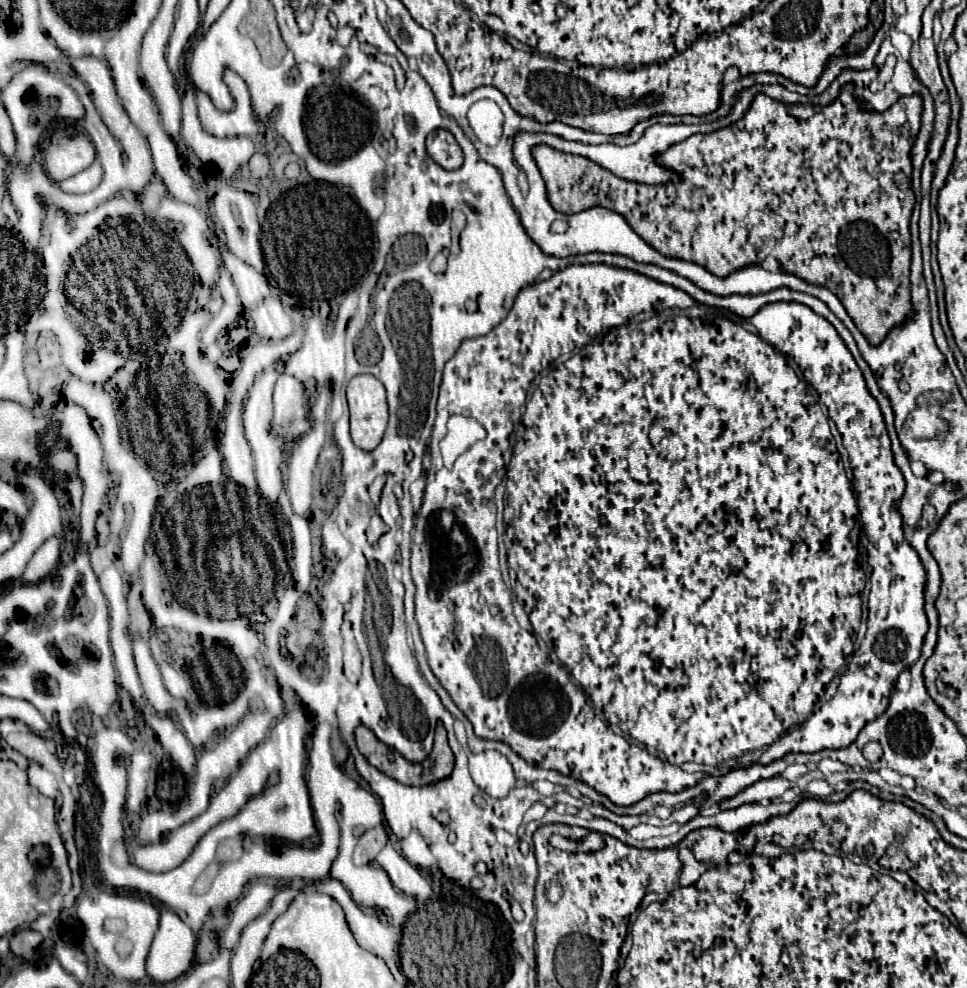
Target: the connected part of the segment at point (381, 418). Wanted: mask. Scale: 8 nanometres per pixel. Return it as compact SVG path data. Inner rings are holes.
M355 375L347 383L353 443L365 451L375 449L387 427L385 387L375 375Z

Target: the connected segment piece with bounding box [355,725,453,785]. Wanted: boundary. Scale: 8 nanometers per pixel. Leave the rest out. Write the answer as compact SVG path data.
M359 725L359 727L355 729L355 737L357 737L357 747L359 747L359 751L367 757L367 761L369 761L373 767L377 767L379 771L383 771L385 775L393 777L395 781L399 781L399 783L403 783L403 785L429 785L429 783L435 783L435 781L439 781L439 779L449 777L449 773L453 771L453 753L451 753L451 749L449 749L449 745L447 745L447 733L445 733L445 729L439 729L439 731L441 731L441 739L435 741L435 747L433 747L431 755L429 755L423 763L411 763L411 761L407 761L407 759L405 759L401 753L397 753L395 749L383 745L383 743L375 737L375 733L371 733L371 729L367 729L365 725Z

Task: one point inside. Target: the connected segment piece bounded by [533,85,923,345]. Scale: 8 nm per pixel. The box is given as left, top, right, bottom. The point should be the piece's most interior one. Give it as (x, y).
(829, 197)

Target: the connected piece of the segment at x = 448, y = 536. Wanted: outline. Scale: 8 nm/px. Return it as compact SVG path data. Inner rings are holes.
M597 263L597 265L569 265L569 267L565 267L565 269L561 269L561 271L557 271L557 273L553 273L553 275L551 275L551 277L549 277L549 279L545 279L545 281L537 281L537 283L533 283L533 285L527 285L527 287L523 287L523 289L521 289L521 291L519 291L519 295L517 295L517 299L515 299L515 305L513 305L513 309L511 309L511 311L509 311L509 315L507 315L507 317L505 317L505 319L503 319L503 321L501 321L501 323L499 323L499 325L497 325L497 327L495 327L495 329L493 329L493 331L489 331L489 333L487 333L487 335L481 335L481 337L473 337L473 339L465 339L465 341L463 341L463 343L461 343L461 347L459 347L459 349L457 349L457 353L455 353L455 355L453 355L453 357L451 357L451 359L449 359L449 361L447 361L447 365L445 365L445 369L443 369L443 383L441 383L441 391L439 391L439 401L437 401L437 421L435 421L435 427L433 427L433 435L431 435L431 443L429 443L429 451L431 451L431 467L429 467L429 471L427 471L427 473L425 473L425 481L427 481L427 487L425 487L425 497L423 497L423 507L421 507L421 511L419 511L419 513L417 513L417 517L415 517L415 527L413 527L413 533L411 533L411 535L413 535L413 547L411 547L411 577L412 577L412 579L413 579L413 583L415 583L415 587L417 587L417 593L415 593L415 619L417 619L417 623L419 623L419 629L421 629L421 637L423 637L423 643L425 643L425 649L427 649L427 659L429 659L429 667L431 667L431 671L433 671L433 673L435 673L435 677L437 677L437 679L439 679L439 681L441 681L441 685L443 685L443 687L445 687L445 689L447 689L447 693L449 693L449 695L451 695L451 699L453 699L453 701L455 701L455 705L457 705L457 707L459 707L459 709L461 709L461 711L463 711L463 713L465 713L465 717L467 717L467 719L469 719L469 721L471 721L471 725L473 725L473 731L475 731L475 735L477 735L477 737L481 737L481 739L489 739L489 741L495 741L495 739L497 739L497 741L503 741L503 743L507 743L507 745L509 745L509 747L511 747L511 749L513 749L513 751L515 751L515 753L519 753L519 757L523 757L523 759L525 759L525 761L527 761L527 763L529 763L529 765L535 765L535 767L543 767L543 769L553 769L553 771L559 771L559 773L563 773L563 775L567 775L567 777L573 777L573 779L579 779L579 781L583 781L583 783L587 783L587 785L589 785L589 787L593 787L593 789L595 789L595 791L597 791L597 793L601 793L601 795L605 795L605 797L609 797L609 801L613 801L613 803L615 803L615 805L621 805L621 807L627 807L627 805L635 805L635 803L639 803L639 801L641 801L641 799L645 799L645 797L647 797L647 795L651 795L651 793L659 793L659 791L667 791L667 793L679 793L679 791L683 791L683 789L687 789L687 787L693 787L693 785L695 785L695 783L697 783L697 781L699 781L699 779L701 779L701 777L703 777L703 773L685 773L685 771L681 771L681 765L683 765L683 763L687 763L687 761L695 761L695 757L697 757L697 761L703 761L703 765L707 765L707 767L719 767L719 765L723 765L723 763L725 763L725 761L729 761L729 759L733 759L733 761L739 761L739 763L743 763L743 765L753 765L753 763L763 763L763 765L767 765L767 763L771 763L771 761L775 761L775 759L779 759L779 757L783 757L783 755L787 755L787 753L817 753L817 751L823 751L823 749L845 749L845 747L849 747L849 745L851 745L851 743L853 743L853 741L855 741L855 739L857 739L857 735L859 735L859 731L861 731L861 729L863 729L863 727L865 727L865 723L869 723L869 721L873 721L873 719L877 719L877 717L879 717L879 715L883 715L883 713L885 713L885 709L887 709L887 705L889 705L889 697L891 697L891 691L893 691L893 685L895 685L895 681L897 681L897 677L899 677L899 673L901 673L901 671L903 671L903 669L907 669L907 667L911 667L911 665L913 665L913 663L915 663L915 661L917 661L917 659L919 659L919 655L921 655L921 647L923 647L923 637L925 637L925 633L927 633L927 615L925 615L925 609L923 609L923 605L925 605L925 601L923 601L923 593L925 593L925 585L927 585L927 573L925 573L925 567L923 567L923 563L921 563L921 559L919 559L919 555L917 555L917 553L915 553L915 549L911 549L911 545L907 545L907 539L905 539L905 537L903 537L903 517L901 517L901 513L899 513L899 501L901 501L901 497L903 497L903 489L905 489L905 481L903 481L903 473L901 473L901 469L899 469L899 467L897 467L897 465L895 465L895 459L893 459L893 453L891 453L891 441L889 441L889 435L887 435L887 429L885 429L885 421L883 421L883 415L881 415L881 409L879 409L879 405L877 405L877 401L875 401L875 399L873 399L873 397L871 397L871 393L867 393L867 385L865 385L865 379L863 379L863 375L861 375L861 371L859 371L859 367L857 367L857 363L855 363L855 359L853 359L853 357L851 357L851 353L849 353L849 349L847 349L847 345L843 345L843 339L841 339L841 337L839 337L839 333L837 333L837 331L835 331L835 327L833 327L833 325L831 325L831 323L829 323L829 321L827 321L827 319L823 319L823 317L819 317L819 315L817 315L817 313L813 313L813 311L811 311L811 309L807 309L807 305L801 305L801 303L793 303L793 301L775 301L775 303L767 303L767 305L763 305L763 307L761 307L761 309L759 309L759 311L757 311L757 313L755 313L755 315L753 315L753 317L751 317L751 319L749 319L749 321L751 321L751 323L753 323L753 325L755 325L755 329L757 329L757 333L751 333L751 331L747 331L747 329L745 329L745 327L743 327L743 325L739 325L739 323L737 323L737 321L733 321L733 319L731 319L731 317L727 317L727 315L719 315L719 317L713 317L713 319L703 319L703 317L697 317L697 319L691 319L691 317L687 317L687 315L681 315L681 313L683 313L683 311L679 311L679 309L687 309L687 307L693 307L693 305L695 305L695 301L693 301L693 299L691 299L691 297L687 297L687 293L683 293L683 291L681 291L681 289L675 289L675 287L671 287L671 285L663 285L663 283L659 283L659 281L655 281L655 279L651 279L651 277L643 277L643 275L641 275L641 273L635 273L635 271L629 271L629 269L619 269L619 267L611 267L611 265L601 265L601 263ZM665 309L667 309L667 313L663 313L663 317L655 317L655 313L659 313L659 311L665 311ZM641 311L643 311L643 325L625 325L625 323L627 323L627 321L629 321L629 319L631 319L631 317L633 317L633 315L637 315L637 313L641 313ZM779 351L783 351L783 353L785 353L785 355L787 355L787 357L789 357L789 359L793 359L793 361L795 361L795 363L797 363L797 365L799 365L799 367L801 367L801 371L803 371L803 375L805 375L805 379L807 379L807 381L809 381L809 383L811 383L811 385L813 385L813 387L815 387L815 391L817 391L817 393L819 393L819 397L821 397L821 401L823 401L823 403L825 403L825 405L827 405L827 409L829 409L829 417L831 417L831 419L833 419L833 420L831 420L831 419L828 419L828 421L827 421L827 417L825 417L825 415L828 415L828 411L823 411L823 409L821 409L821 403L819 403L819 399L817 399L817 393L815 393L815 391L813 391L813 387L811 387L811 385L807 385L807 381L803 381L803 379L801 379L801 377L799 377L799 375L797 375L797 373L795 373L795 369L793 369L793 367L791 367L791 363L789 363L789 361L787 361L787 357L783 357L783 353L779 353ZM555 357L558 357L558 358L557 358L557 359L556 359L556 360L555 360L555 361L554 361L554 365L553 365L553 367L551 367L551 369L549 369L549 371L547 371L547 369L545 369L545 367L547 367L547 365L549 365L549 363L551 363L551 361L553 361L553 359L555 359ZM539 371L543 371L543 373L549 373L549 381L547 381L547 383L545 383L545 379L543 379L543 381L541 381L541 385L537 385L537 384L538 384L538 383L535 383L535 382L533 382L533 383L532 383L532 384L531 384L531 387L530 387L530 390L529 390L529 394L530 394L530 393L532 393L532 392L533 392L533 395L531 395L531 397L529 397L529 399L527 399L527 389L529 389L529 383L531 383L531 379L533 379L533 377L535 377L535 375L537 375L537 373L539 373ZM451 415L465 415L465 417L473 417L473 419L475 419L475 421L477 421L477 423L479 423L479 425L483 425L483 427L485 427L485 431L487 431L487 437L485 437L485 439L483 439L483 441L479 441L479 443L475 443L475 445L473 445L473 447L471 447L471 449L467 449L467 451L466 451L466 452L465 452L465 453L463 453L463 454L462 454L462 455L461 455L461 457L460 457L460 458L458 458L458 459L457 459L457 460L456 460L456 461L455 461L455 463L454 463L454 465L453 465L453 468L452 468L452 469L451 469L451 470L448 470L448 469L445 469L445 465L443 465L443 461L441 461L441 455L439 455L439 439L441 439L441 433L445 433L445 423L447 423L447 419L449 419L449 417L451 417ZM515 421L519 421L519 425L517 425L517 427L515 427L515 445L513 445L513 457L510 457L510 454L509 454L509 453L508 453L508 454L507 454L507 455L505 455L505 459L506 459L506 461L508 461L508 463L509 463L509 461L511 461L511 463L509 463L509 465L507 465L507 471L505 471L505 473L503 473L503 477L501 477L501 479L499 479L499 483L501 483L501 482L502 482L502 481L503 481L503 479L504 479L504 477L505 477L505 485L504 485L504 484L500 484L500 485L499 485L499 486L498 486L498 487L497 487L497 485L495 485L495 487L483 487L483 469L503 469L503 451L505 451L505 449L507 449L507 445L510 445L510 436L511 436L511 434L512 434L512 432L513 432L513 428L514 428L514 426L515 426ZM859 509L861 509L861 521L863 521L863 531L865 531L865 535L867 535L867 539L869 539L869 547L867 547L867 563L869 563L869 567L871 567L871 593L869 593L869 615L867 615L867 635L865 635L865 639L863 639L863 643L861 643L861 645L859 645L859 649L857 649L857 651L855 651L855 655L853 655L853 649L855 649L855 637L857 637L857 631L859 631L859 625L861 625L861 615L863 615L863 597L861 597L861 595L863 595L863 589L865 589L865 583L867 583L867 577L865 577L865 569L863 569L863 557L865 557L865 551L863 551L863 543L861 543L861 523L859 523ZM461 525L462 525L462 526L463 526L463 527L464 527L464 529L465 529L465 530L466 530L466 532L467 532L467 537L471 537L471 541L475 541L475 549L479 549L479 553L473 553L473 561L465 561L465 563L463 563L463 559L461 559L461 553L459 553L459 547L461 547L461 543L465 543L465 541L463 541L463 539L467 539L467 537L465 537L465 535L463 535L463 531L461 531ZM447 589L449 589L449 599L451 599L451 597L471 597L471 629L469 629L469 625L467 625L467 621L465 621L465 623L459 623L459 625L455 625L455 623L453 623L453 625L447 625L447 611L443 611L443 597L445 597L445 593L447 593ZM491 605L499 605L499 609L501 609L501 613L499 613L499 615L491 615L491 611L489 611L489 609L491 609ZM532 627L533 627L533 633L535 633L535 635L537 635L537 637L539 637L539 639L543 639L543 641L545 641L545 645L547 645L547 647L549 647L549 649L551 649L551 653L553 653L553 655L557 655L557 661L559 661L559 663L563 663L563 667L561 667L561 665L553 665L553 661L551 661L551 659L549 659L549 653L545 653L545 651L543 651L543 649L539 649L539 645L537 645L537 641L535 641L535 637L533 637L533 635L531 635L531 633L527 633L527 631L525 631L525 629L526 629L526 630L528 630L528 631L531 631L531 630L532 630ZM473 649L475 649L475 651L477 651L477 649L481 649L481 651L483 651L483 653L479 653L479 665L477 665L477 667L475 667L475 669L473 669L473 667L471 667L471 665L469 665L469 661L467 661L467 653L471 653L471 655L473 655ZM851 655L853 655L853 661L851 661L851 663L849 663L849 667L847 667L847 671L845 671L845 673L843 673L843 675L841 675L841 681L839 681L839 689L837 689L837 693L835 693L835 697L833 697L833 699L831 699L831 701L829 701L829 703L825 703L825 705L823 705L823 707L819 707L819 701L821 701L821 697L823 697L823 695L825 695L825 689L827 689L827 685L829 685L829 683L831 683L831 681L833 681L833 679L835 679L835 677L837 677L837 675L839 675L839 673L841 673L841 669L843 669L843 667L845 667L845 663L847 663L847 659L849 659L849 657L851 657ZM647 719L649 719L649 721L651 721L651 725L647 725L647 723L643 723L643 721L647 721Z

